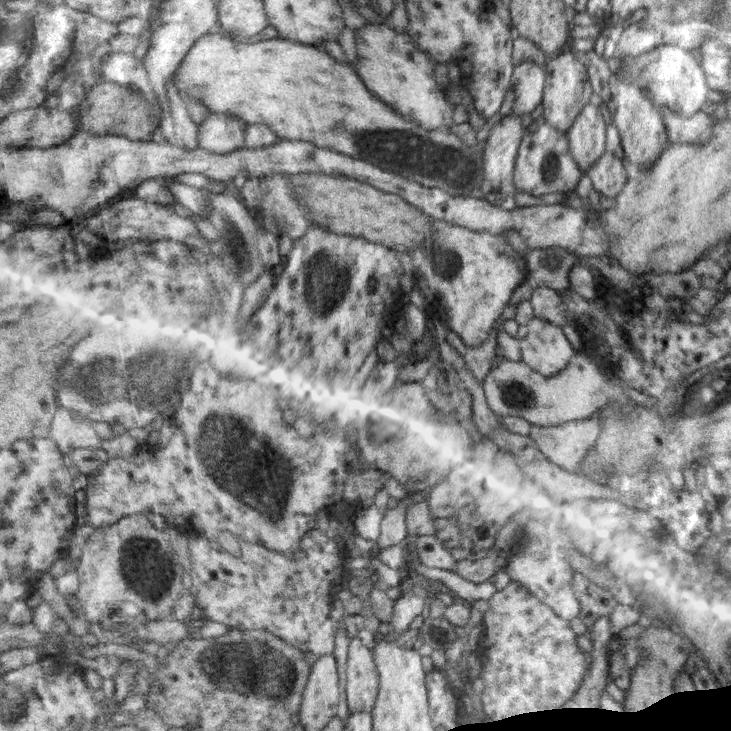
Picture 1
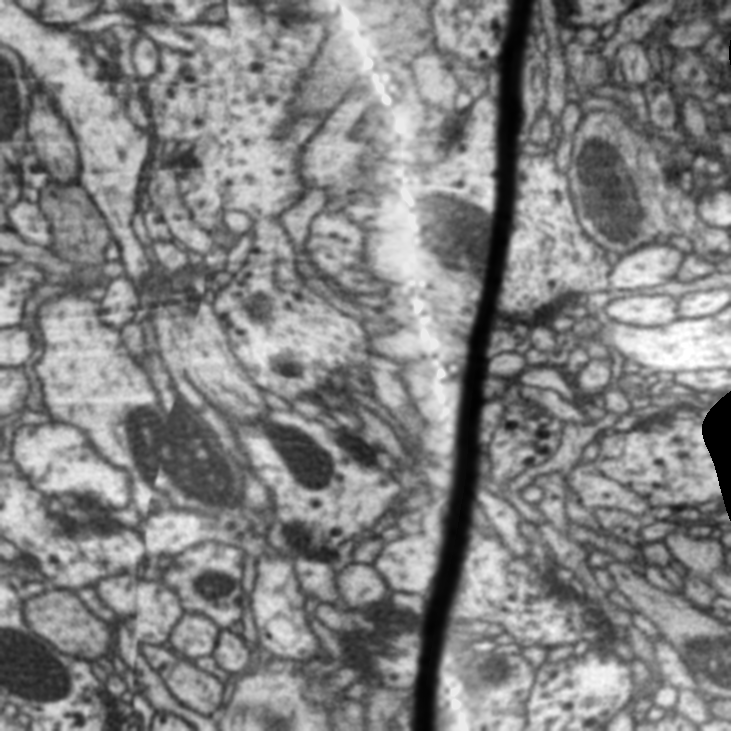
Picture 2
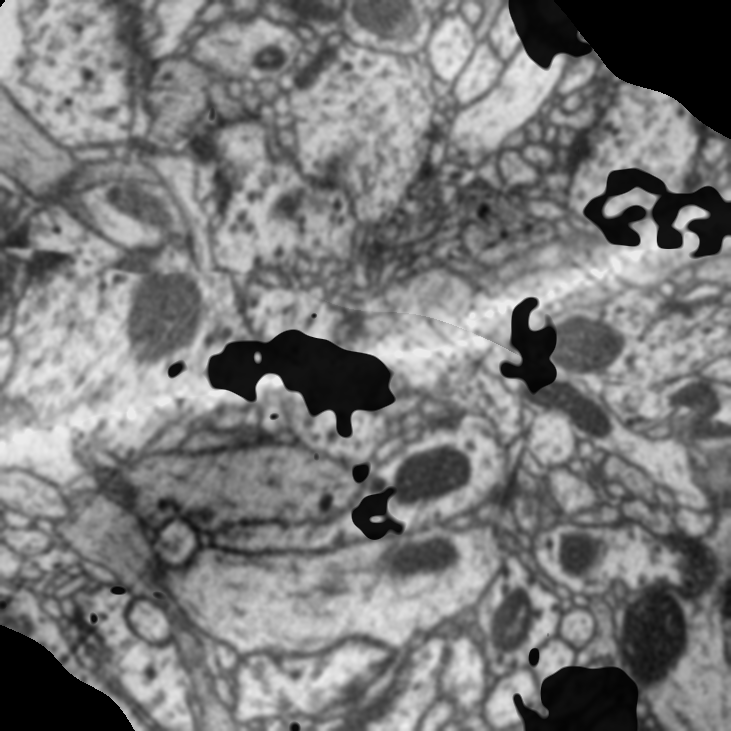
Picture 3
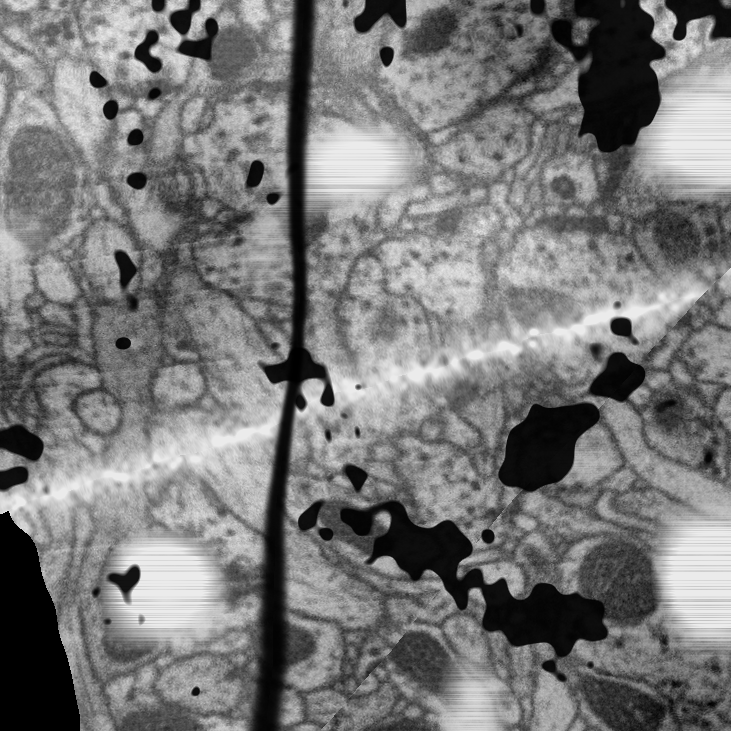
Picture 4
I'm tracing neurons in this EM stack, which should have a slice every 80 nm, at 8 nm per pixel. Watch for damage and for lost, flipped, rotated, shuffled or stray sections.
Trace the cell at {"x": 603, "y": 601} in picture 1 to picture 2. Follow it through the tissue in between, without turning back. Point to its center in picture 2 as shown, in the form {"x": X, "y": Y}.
{"x": 629, "y": 527}

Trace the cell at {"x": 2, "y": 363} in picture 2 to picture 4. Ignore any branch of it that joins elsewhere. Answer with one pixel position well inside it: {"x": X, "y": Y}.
{"x": 101, "y": 412}

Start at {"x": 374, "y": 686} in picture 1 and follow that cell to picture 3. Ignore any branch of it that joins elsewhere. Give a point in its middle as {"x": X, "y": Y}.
{"x": 485, "y": 67}

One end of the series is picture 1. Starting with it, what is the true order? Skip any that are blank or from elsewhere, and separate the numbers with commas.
1, 2, 3, 4

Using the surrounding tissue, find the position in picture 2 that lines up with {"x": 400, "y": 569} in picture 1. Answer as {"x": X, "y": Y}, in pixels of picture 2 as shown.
{"x": 555, "y": 365}

